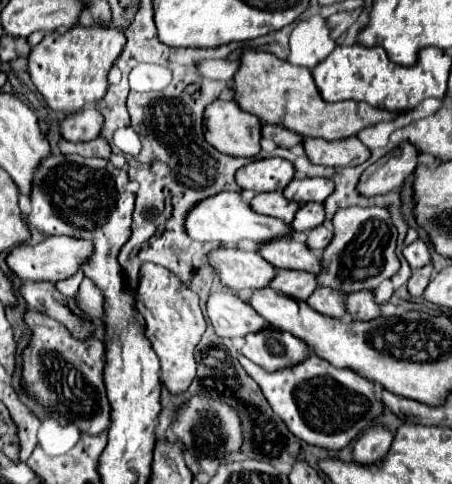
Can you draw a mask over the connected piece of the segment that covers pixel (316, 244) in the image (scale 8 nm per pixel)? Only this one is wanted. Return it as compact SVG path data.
M319 225L319 227L309 231L305 243L311 249L311 253L319 255L327 247L327 241L331 241L331 237L333 237L333 231L329 227L325 227L325 225Z

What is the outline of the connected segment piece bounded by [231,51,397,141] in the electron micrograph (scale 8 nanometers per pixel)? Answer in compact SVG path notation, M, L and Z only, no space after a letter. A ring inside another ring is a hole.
M263 51L241 53L239 69L231 79L231 91L235 93L233 101L239 105L239 109L257 115L261 123L283 125L303 137L321 137L327 141L357 135L363 127L397 117L395 113L387 113L385 109L375 109L357 101L329 105L321 99L313 83L313 75L307 67L295 67L289 61L277 59L275 55Z

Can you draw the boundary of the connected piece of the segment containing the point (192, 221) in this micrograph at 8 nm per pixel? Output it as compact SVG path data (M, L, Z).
M221 191L217 195L211 195L211 197L195 203L191 207L191 211L187 211L185 229L187 229L187 235L195 241L217 241L223 245L235 245L241 239L249 239L255 245L259 245L259 243L293 233L287 223L255 213L249 207L249 203L243 203L239 193L235 193L235 191Z

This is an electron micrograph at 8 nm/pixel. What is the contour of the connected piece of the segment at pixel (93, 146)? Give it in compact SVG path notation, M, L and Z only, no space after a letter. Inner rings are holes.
M97 137L93 141L85 141L85 143L71 143L67 139L61 139L59 149L61 149L63 155L77 153L77 155L83 155L83 157L103 157L103 159L111 157L111 147L103 137Z

